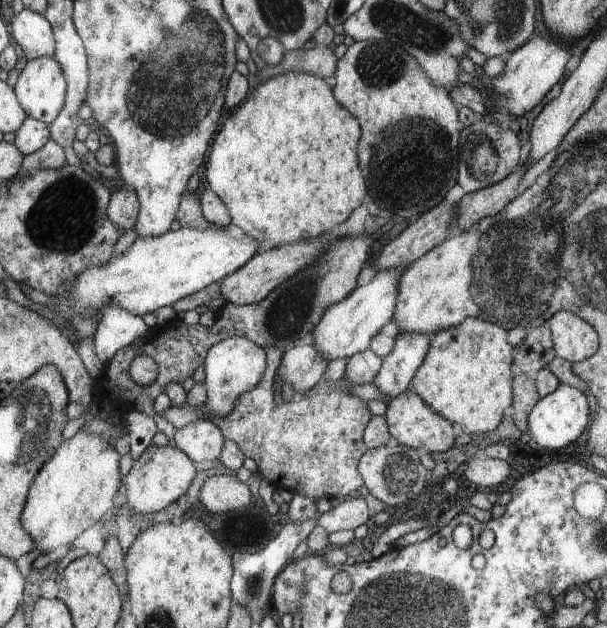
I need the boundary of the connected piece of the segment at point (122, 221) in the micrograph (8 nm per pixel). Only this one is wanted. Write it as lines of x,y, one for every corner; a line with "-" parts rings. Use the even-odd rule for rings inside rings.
123,186
111,194
107,217
122,230
135,228
139,216
139,197
134,190

